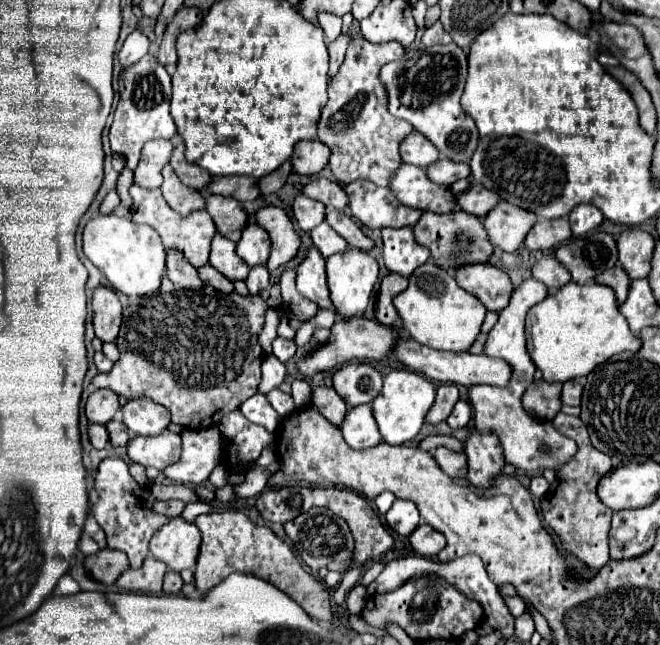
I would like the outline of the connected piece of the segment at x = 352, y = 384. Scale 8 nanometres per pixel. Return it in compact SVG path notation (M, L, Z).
M345 363L341 369L335 371L333 375L333 387L339 393L339 397L349 405L349 407L357 407L363 405L365 401L373 401L379 393L381 393L381 385L383 385L383 375L369 363Z

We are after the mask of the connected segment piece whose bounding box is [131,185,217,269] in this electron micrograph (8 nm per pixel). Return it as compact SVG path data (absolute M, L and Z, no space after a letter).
M137 185L131 187L131 199L133 199L131 219L133 219L135 223L139 223L139 225L141 225L141 223L151 225L151 227L159 233L163 245L165 245L167 249L179 251L195 269L199 269L199 267L203 267L203 265L209 263L209 247L211 247L211 239L213 239L213 235L215 235L217 231L215 231L215 223L211 221L211 215L209 215L205 209L203 209L203 211L189 213L189 217L181 217L179 213L175 213L175 211L167 205L167 201L163 199L163 195L161 195L159 189L147 191L147 189L141 189L141 187L137 187Z

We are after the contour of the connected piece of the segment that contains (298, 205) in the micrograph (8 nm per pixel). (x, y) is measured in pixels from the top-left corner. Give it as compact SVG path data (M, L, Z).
M297 195L293 201L293 215L303 231L311 231L313 227L325 221L325 205L309 197Z

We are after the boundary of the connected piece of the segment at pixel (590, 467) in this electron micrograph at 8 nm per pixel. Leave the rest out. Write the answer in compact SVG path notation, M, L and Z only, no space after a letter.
M559 413L553 419L553 427L563 433L565 437L577 443L577 453L557 469L557 477L551 483L549 491L541 499L541 513L547 527L559 537L561 545L569 549L575 557L579 557L591 569L601 569L609 561L609 547L607 547L607 533L613 511L601 503L597 497L599 479L603 479L611 471L611 459L595 449L589 441L589 433L579 417L571 417Z

